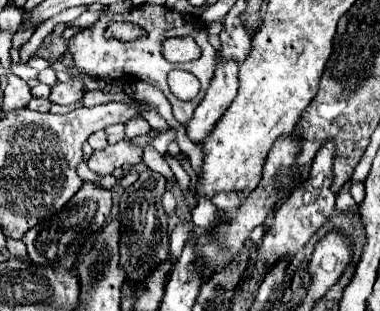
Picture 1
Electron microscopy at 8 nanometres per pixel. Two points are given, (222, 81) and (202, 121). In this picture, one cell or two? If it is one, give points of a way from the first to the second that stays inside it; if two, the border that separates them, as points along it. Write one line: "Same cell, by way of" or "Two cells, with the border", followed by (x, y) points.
Same cell, by way of (201, 117)

